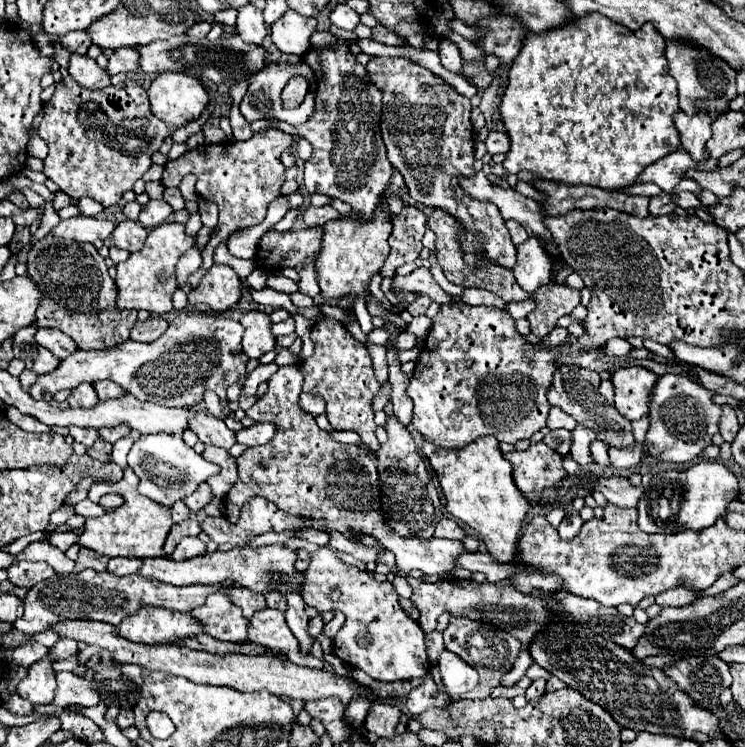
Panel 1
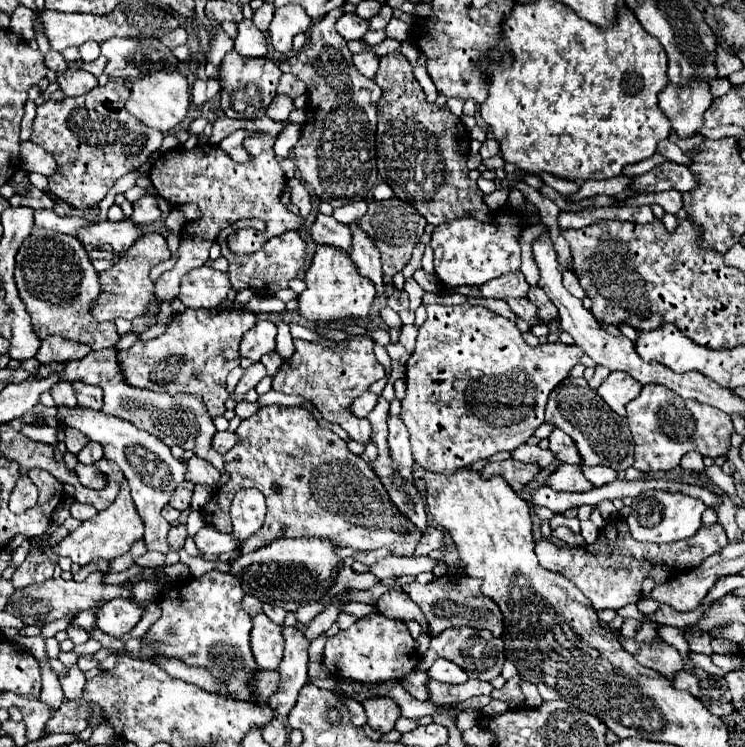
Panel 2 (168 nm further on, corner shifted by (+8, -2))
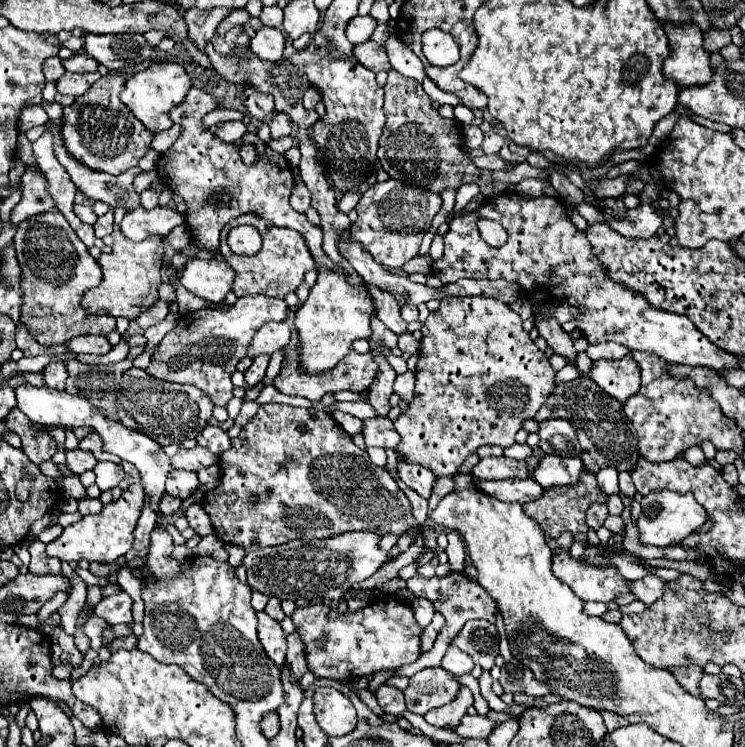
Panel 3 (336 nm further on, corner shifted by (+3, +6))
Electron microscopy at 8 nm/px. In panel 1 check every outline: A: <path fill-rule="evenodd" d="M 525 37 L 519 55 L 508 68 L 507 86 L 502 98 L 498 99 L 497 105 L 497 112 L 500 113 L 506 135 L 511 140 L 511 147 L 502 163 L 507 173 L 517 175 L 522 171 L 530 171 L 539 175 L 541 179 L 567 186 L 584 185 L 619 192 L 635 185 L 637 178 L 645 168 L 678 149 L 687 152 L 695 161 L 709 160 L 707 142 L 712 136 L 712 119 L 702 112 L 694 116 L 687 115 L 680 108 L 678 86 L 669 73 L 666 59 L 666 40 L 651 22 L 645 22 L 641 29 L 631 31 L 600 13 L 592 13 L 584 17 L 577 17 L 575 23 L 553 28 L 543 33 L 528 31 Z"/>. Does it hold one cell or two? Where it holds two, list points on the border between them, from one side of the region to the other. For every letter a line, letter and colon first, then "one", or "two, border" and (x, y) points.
A: two, border (681, 111), (673, 117), (674, 126), (679, 134), (679, 148)

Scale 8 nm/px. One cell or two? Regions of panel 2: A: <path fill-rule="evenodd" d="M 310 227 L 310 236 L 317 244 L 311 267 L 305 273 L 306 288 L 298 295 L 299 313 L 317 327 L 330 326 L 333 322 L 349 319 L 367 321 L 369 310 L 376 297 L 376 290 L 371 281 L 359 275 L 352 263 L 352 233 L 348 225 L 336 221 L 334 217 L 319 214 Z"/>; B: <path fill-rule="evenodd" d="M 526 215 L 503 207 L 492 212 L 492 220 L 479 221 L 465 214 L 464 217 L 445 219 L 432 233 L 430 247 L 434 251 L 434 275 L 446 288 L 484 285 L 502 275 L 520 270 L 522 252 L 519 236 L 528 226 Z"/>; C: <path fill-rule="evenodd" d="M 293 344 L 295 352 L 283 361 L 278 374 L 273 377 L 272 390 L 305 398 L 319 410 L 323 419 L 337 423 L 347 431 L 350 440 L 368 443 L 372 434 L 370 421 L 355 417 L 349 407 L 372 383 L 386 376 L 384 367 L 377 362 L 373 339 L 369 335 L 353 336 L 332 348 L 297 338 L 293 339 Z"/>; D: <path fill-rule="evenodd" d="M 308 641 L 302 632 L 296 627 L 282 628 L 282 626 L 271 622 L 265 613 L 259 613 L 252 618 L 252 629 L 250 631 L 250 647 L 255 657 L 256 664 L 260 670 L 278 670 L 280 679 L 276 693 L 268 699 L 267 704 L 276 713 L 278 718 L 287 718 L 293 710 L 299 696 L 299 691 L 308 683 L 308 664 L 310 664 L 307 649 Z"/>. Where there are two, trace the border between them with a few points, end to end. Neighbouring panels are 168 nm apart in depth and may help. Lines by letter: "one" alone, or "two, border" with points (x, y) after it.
A: two, border (317, 246), (319, 244), (329, 244), (349, 254)
B: one
C: one
D: two, border (282, 628), (283, 653), (277, 667), (278, 669)

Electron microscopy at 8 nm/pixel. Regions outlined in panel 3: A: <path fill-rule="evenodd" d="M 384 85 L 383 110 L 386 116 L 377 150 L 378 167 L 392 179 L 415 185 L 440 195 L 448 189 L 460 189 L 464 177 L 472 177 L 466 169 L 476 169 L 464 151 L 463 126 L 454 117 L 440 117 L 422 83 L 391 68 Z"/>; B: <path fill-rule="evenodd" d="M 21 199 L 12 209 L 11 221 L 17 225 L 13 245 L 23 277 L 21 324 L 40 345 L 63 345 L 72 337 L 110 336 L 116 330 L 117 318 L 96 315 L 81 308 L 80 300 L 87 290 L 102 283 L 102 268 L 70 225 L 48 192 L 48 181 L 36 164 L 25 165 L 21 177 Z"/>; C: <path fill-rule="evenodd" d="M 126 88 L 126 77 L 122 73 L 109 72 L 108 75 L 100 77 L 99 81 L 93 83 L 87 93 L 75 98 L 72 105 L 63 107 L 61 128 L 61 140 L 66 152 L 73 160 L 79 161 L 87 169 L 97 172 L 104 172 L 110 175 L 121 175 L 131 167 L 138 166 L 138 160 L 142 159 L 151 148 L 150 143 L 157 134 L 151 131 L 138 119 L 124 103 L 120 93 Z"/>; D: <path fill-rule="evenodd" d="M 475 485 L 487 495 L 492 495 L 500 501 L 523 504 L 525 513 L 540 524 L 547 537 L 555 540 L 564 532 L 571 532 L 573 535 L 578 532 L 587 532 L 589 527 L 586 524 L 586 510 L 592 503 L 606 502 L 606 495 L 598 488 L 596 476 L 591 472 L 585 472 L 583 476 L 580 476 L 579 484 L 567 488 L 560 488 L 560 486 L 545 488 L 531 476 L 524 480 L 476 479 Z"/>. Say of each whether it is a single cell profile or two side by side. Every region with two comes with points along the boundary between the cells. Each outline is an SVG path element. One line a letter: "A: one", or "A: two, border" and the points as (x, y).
A: one
B: two, border (56, 208), (54, 207), (34, 216), (29, 216), (17, 226)
C: one
D: two, border (546, 488), (541, 497), (523, 504)

